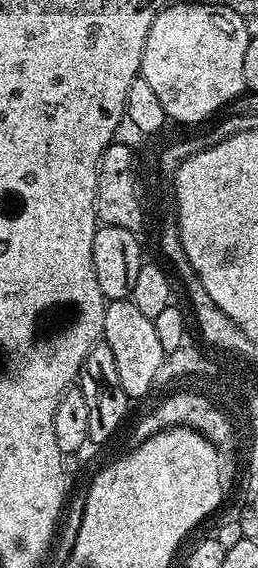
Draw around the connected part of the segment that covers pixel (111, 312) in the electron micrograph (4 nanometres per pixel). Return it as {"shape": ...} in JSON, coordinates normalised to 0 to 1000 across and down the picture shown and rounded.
{"shape":[[[504,528],[419,530],[399,546],[395,600],[438,613],[438,634],[453,641],[453,662],[469,662],[469,683],[484,683],[496,702],[554,701],[605,678],[597,662],[624,646],[640,618],[609,593],[597,565],[562,549],[539,548]]]}

